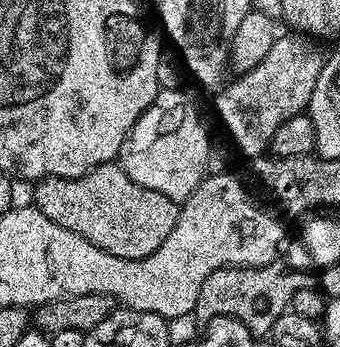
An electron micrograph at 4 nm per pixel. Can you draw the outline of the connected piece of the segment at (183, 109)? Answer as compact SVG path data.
M181 88L179 90L161 90L156 95L156 99L150 104L150 108L146 108L146 112L142 112L142 116L134 124L134 128L128 133L128 139L122 144L120 149L120 157L118 164L126 172L126 176L130 176L130 180L134 180L134 184L138 184L142 188L147 190L153 190L154 192L162 192L162 196L170 196L170 200L174 200L178 204L184 203L188 197L190 197L194 191L204 181L208 170L208 157L212 154L212 134L208 131L208 122L204 119L204 110L200 107L200 102L192 94L187 94L187 89Z

